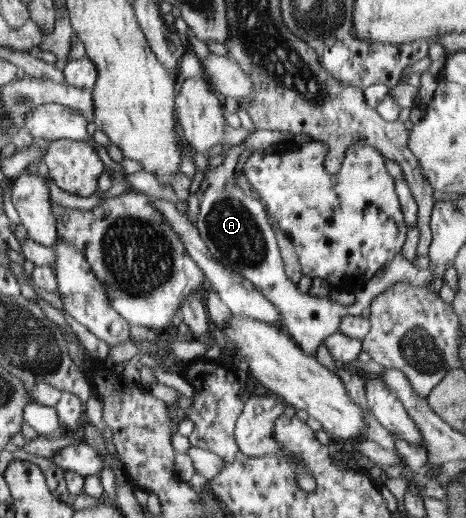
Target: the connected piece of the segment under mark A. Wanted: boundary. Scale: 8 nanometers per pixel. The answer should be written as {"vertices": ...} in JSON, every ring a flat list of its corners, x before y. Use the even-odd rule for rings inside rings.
{"vertices":[[258,129,250,133,239,145,230,147,223,164,217,168,205,171,206,181,203,197,200,200,199,214,196,228,201,239,206,243,210,254,228,267,230,270,248,278,256,289,260,289,281,313,280,325,295,339,299,346,311,356,316,357,318,346,327,336,338,332,340,322,348,316,361,316,365,308,370,307,372,298,384,290,394,286,396,282,409,282,414,286,428,286,432,281,434,266,418,268,408,261,402,254,396,254,384,269,380,269,363,291,355,294,355,302,351,306,341,306,334,302,331,293,323,297,300,292,297,284,284,273,284,261,280,256,280,249,276,241,276,234,272,231,262,201,246,194,234,183,234,170,244,150,261,152,269,145,276,145,282,140,297,140,292,132,280,130]]}

